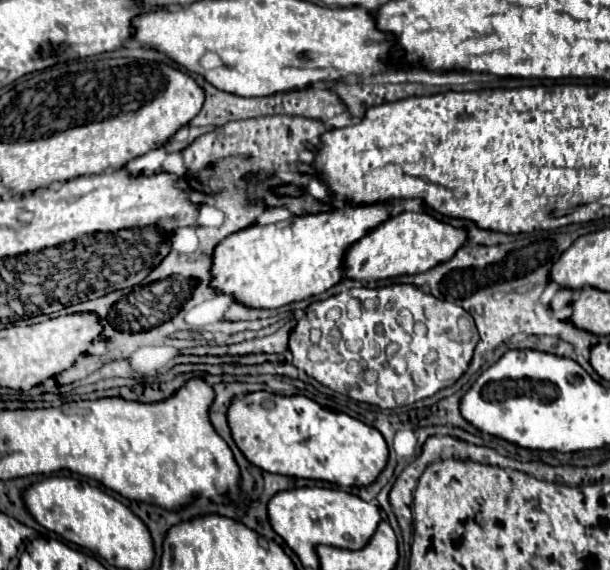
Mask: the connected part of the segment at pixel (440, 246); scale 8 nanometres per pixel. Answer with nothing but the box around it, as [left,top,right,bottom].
[342,211,466,281]

